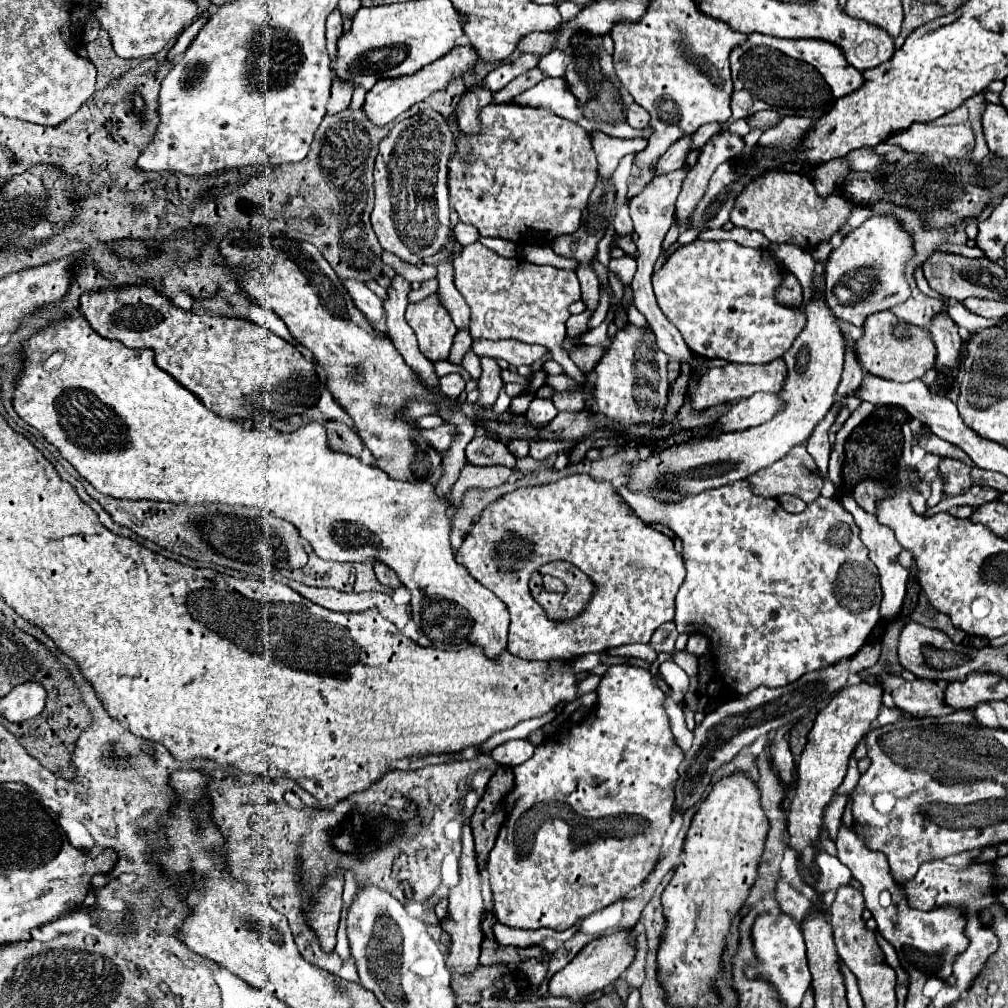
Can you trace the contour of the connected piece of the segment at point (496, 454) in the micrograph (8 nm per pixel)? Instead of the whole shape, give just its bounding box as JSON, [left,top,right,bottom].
[465,433,517,469]

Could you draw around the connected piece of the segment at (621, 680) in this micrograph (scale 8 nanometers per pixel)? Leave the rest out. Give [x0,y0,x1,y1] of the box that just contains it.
[487,665,683,931]

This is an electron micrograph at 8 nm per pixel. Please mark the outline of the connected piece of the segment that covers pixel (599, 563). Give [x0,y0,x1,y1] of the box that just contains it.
[455,475,685,661]

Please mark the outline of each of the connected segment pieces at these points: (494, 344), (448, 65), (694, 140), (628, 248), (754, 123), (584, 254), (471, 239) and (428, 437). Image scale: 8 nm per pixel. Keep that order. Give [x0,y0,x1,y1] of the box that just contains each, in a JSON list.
[[472,339,545,365],[363,45,477,127],[691,123,721,151],[611,235,637,256],[749,111,781,129],[553,175,615,337],[453,221,479,245],[421,425,453,453]]

